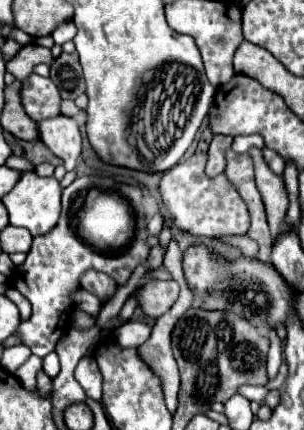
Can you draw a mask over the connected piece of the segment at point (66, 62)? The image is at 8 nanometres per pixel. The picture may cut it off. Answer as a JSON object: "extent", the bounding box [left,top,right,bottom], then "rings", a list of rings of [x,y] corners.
{"extent":[51,52,85,100],"rings":[[[61,52],[61,56],[51,64],[51,80],[59,88],[61,98],[75,100],[81,92],[85,92],[85,80],[81,74],[79,56],[75,52],[73,54]]]}

